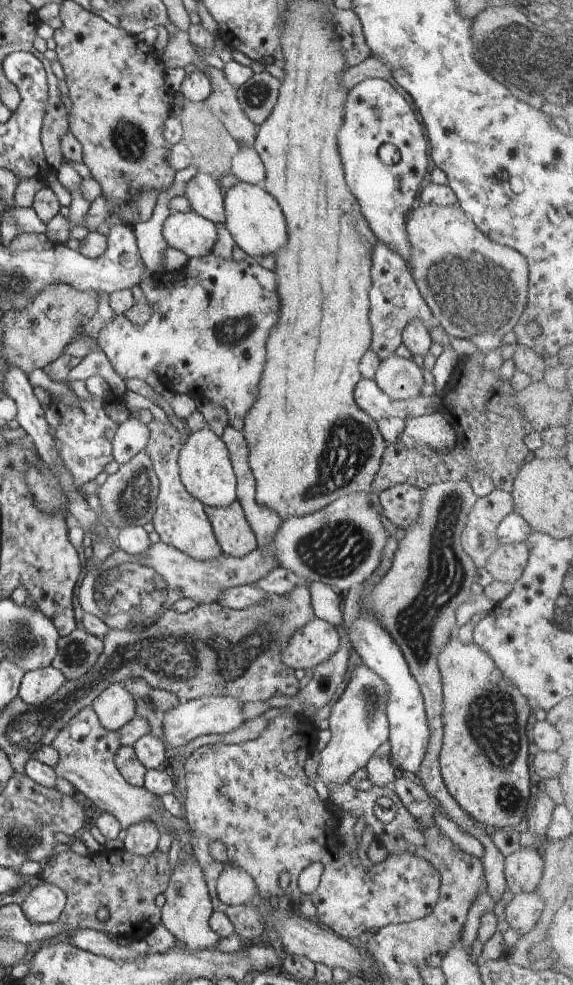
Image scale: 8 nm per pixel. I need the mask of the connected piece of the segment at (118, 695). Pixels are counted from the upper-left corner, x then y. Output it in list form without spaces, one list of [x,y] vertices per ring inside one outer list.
[[[123,683],[111,684],[91,705],[102,726],[111,731],[120,730],[137,716],[135,706],[136,701]]]

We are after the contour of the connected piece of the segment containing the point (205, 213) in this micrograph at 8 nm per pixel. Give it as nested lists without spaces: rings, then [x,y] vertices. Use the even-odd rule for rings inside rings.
[[[199,171],[187,183],[184,194],[188,197],[194,211],[215,225],[226,224],[224,197],[220,183],[209,174]]]

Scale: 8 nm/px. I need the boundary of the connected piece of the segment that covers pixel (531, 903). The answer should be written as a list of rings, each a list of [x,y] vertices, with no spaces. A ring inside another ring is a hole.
[[[536,891],[517,894],[505,906],[505,918],[510,929],[521,936],[534,931],[544,906]]]

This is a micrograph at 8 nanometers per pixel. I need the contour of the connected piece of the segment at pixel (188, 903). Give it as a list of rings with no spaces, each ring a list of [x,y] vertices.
[[[187,842],[177,866],[166,882],[166,887],[163,891],[166,902],[161,909],[161,919],[165,928],[175,936],[176,945],[188,949],[189,952],[211,949],[221,940],[209,925],[209,920],[214,910],[208,891],[204,871]]]

